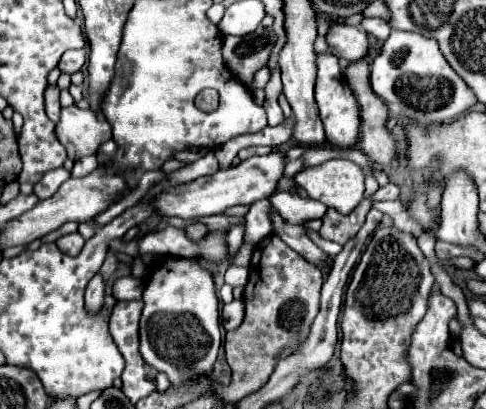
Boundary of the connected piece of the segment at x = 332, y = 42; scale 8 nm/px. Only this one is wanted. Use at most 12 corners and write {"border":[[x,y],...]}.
{"border":[[330,21],[326,43],[338,59],[368,53],[368,35]]}

